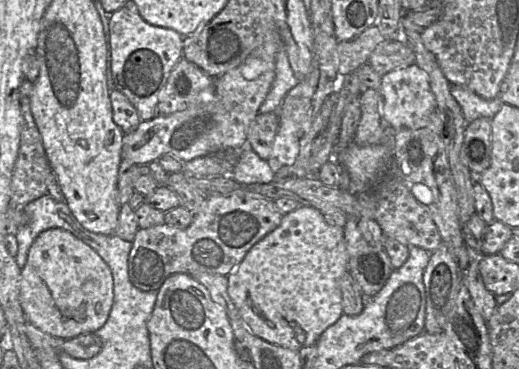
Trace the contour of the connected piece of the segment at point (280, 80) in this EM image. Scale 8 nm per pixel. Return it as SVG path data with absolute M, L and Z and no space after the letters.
M280 49L275 56L275 79L266 99L259 108L259 112L263 114L277 112L285 96L298 82L286 51Z

